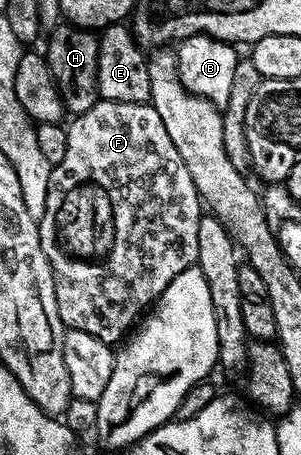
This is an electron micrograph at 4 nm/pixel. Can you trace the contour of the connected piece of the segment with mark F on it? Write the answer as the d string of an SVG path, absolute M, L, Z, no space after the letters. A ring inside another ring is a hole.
M98 100L89 110L75 115L71 121L72 123L67 123L66 126L68 132L66 156L62 156L62 164L52 168L50 184L46 192L46 208L42 217L38 219L40 243L42 244L42 252L46 252L46 260L52 269L56 299L58 300L58 316L64 321L65 327L70 330L90 332L90 336L94 336L98 340L116 344L133 329L137 319L159 299L162 291L170 284L170 280L174 280L174 276L178 276L183 270L196 264L198 224L202 217L202 203L200 194L194 188L190 168L186 168L182 156L178 156L178 148L174 148L174 143L170 140L170 136L162 124L162 116L158 116L158 112L154 112L152 105L143 102Z

